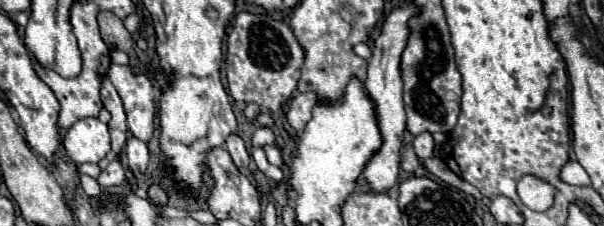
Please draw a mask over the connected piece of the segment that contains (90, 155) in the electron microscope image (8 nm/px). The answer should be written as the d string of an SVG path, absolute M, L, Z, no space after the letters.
M81 119L63 137L63 147L77 165L99 163L111 151L109 129L99 119Z

